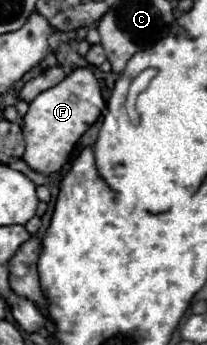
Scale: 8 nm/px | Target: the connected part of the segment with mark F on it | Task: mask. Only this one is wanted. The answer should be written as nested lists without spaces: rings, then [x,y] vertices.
[[[88,67],[74,69],[64,81],[60,81],[48,91],[42,91],[30,103],[22,125],[22,133],[26,139],[26,153],[22,159],[40,175],[60,171],[80,137],[96,123],[104,107],[106,105],[96,75]]]

